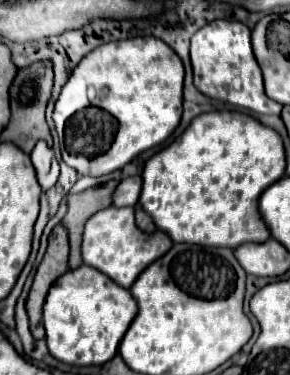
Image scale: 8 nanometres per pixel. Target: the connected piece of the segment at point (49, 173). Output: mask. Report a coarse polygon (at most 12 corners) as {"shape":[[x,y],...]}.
{"shape":[[37,142],[31,162],[41,188],[59,178],[59,162],[47,142]]}

